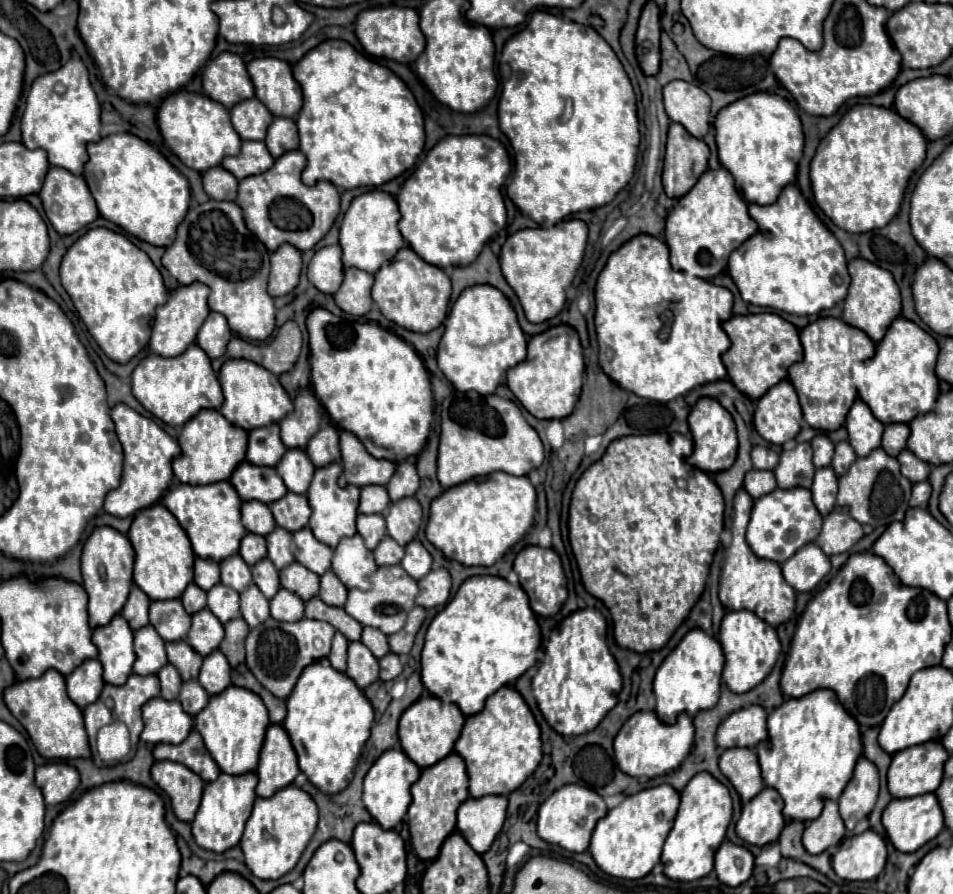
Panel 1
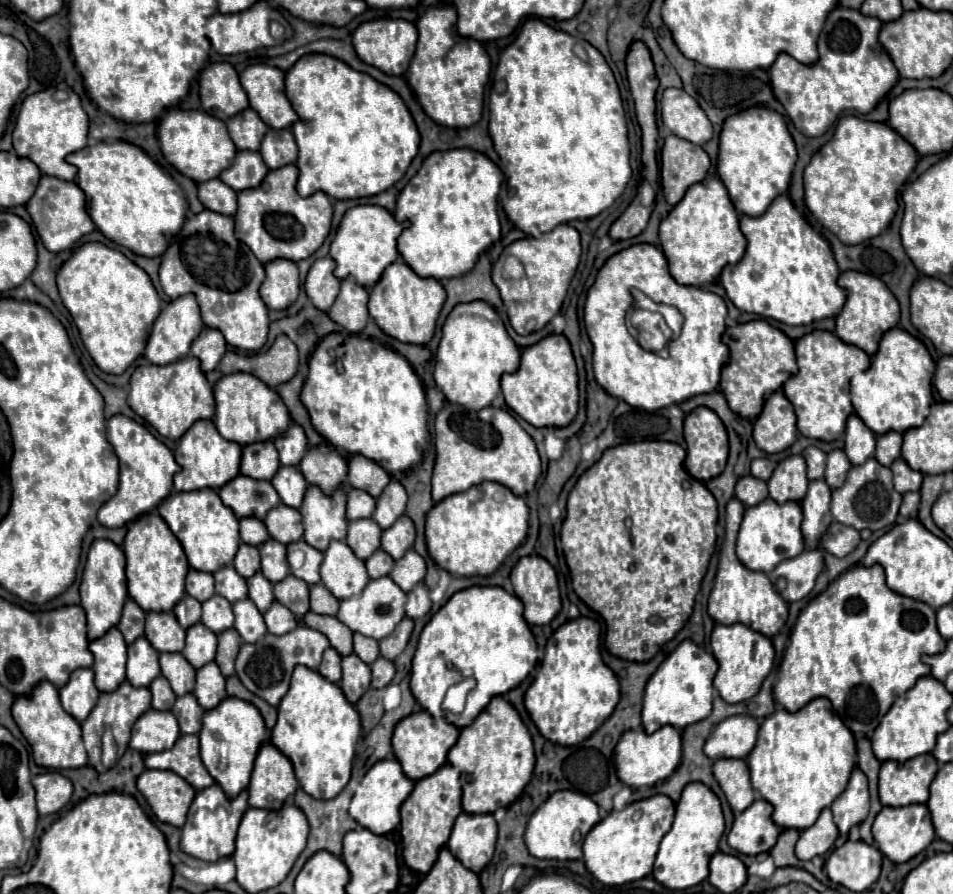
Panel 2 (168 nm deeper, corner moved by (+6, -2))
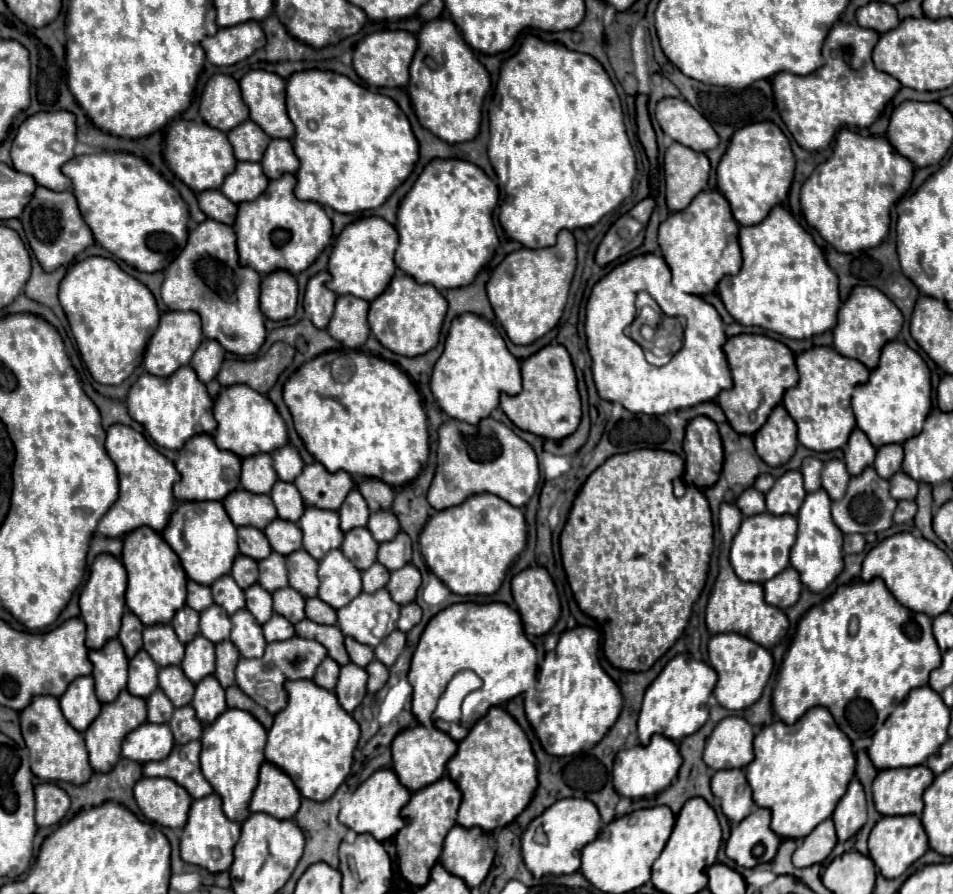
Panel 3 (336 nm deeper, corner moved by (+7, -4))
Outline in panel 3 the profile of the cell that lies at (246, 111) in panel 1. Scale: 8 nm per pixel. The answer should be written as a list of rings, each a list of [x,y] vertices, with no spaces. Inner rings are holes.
[[[250,119],[228,131],[228,139],[232,141],[238,161],[260,161],[270,141],[270,137]]]

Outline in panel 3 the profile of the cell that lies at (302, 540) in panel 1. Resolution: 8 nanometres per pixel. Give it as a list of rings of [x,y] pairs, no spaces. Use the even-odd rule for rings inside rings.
[[[298,549],[286,555],[286,566],[290,587],[300,591],[304,597],[314,597],[318,591],[318,561],[304,549]]]

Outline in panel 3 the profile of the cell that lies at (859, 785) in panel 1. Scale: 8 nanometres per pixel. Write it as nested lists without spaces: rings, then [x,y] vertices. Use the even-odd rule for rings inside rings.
[[[856,777],[850,781],[846,795],[838,801],[832,813],[832,821],[836,823],[838,841],[850,839],[866,823],[866,797],[862,783]]]

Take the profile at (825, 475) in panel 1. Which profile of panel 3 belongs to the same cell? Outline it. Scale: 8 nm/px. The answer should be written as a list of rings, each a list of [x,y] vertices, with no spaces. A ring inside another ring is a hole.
[[[818,489],[816,493],[808,493],[798,513],[798,535],[790,553],[790,565],[800,573],[802,583],[816,593],[824,591],[844,567],[842,553],[840,553],[842,533],[840,529],[836,529],[832,521],[830,503],[832,501],[824,489]]]

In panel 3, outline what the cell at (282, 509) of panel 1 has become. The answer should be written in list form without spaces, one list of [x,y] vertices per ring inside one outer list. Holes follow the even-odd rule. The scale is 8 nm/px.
[[[276,517],[266,529],[264,529],[272,549],[280,555],[294,553],[302,547],[302,531],[294,521],[286,521]]]

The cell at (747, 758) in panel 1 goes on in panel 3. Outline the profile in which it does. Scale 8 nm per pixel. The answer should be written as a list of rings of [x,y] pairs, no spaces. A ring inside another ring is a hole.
[[[742,769],[716,771],[712,775],[712,793],[720,797],[720,807],[734,825],[752,811],[752,789]]]

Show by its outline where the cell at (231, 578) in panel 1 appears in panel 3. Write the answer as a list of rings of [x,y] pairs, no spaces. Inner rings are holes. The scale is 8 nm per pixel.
[[[224,575],[224,577],[216,579],[210,585],[210,589],[212,589],[212,595],[214,595],[214,603],[220,605],[220,607],[224,607],[228,611],[228,615],[236,613],[246,603],[244,591],[236,585],[236,581],[230,575]]]

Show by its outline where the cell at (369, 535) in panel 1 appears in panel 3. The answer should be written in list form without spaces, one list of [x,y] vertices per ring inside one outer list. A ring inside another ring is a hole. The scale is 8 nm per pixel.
[[[366,527],[350,529],[344,535],[344,543],[340,549],[360,571],[364,571],[376,561],[378,541],[372,537],[372,533]]]

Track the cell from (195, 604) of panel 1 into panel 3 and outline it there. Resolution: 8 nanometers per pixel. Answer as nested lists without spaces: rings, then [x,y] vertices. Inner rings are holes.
[[[184,605],[184,607],[174,615],[174,619],[170,621],[170,625],[174,627],[178,639],[180,639],[182,643],[188,643],[188,641],[192,641],[192,637],[198,635],[198,621],[200,621],[200,613],[194,611],[192,607]]]

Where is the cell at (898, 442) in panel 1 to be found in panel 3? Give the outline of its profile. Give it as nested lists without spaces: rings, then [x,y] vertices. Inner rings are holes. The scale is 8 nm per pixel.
[[[890,443],[890,445],[882,445],[876,453],[876,461],[874,461],[874,469],[876,473],[880,473],[880,477],[892,477],[892,473],[900,471],[904,459],[904,451],[902,445],[898,443]]]

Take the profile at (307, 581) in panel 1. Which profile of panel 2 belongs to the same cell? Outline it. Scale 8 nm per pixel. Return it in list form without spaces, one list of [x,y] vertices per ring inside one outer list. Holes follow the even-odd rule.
[[[287,575],[283,581],[279,581],[275,587],[275,599],[289,607],[289,611],[293,611],[293,615],[303,617],[309,611],[309,587],[305,581]]]

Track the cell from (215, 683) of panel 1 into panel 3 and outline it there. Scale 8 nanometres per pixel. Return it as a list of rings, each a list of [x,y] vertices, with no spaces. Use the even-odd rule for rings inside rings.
[[[208,675],[200,683],[196,683],[192,707],[196,709],[196,717],[200,717],[202,723],[212,723],[220,713],[224,713],[224,709],[228,709],[224,689],[214,675]]]

